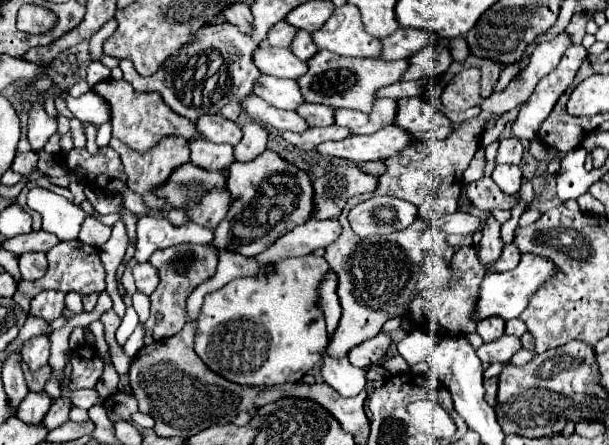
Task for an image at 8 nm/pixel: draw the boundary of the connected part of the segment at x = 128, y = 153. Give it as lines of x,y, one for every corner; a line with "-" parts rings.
114,137
110,139
110,147
116,153
120,153
120,159
122,159
122,165
124,165
124,173
128,177
128,187
134,193
142,195
144,205
148,209
154,209
154,211
158,211
158,209
162,209
166,205
166,199
158,197
154,191
158,187
162,187
170,179
170,175
172,175
172,171
176,167
180,167
180,165
184,165
184,163
190,161
190,145
188,145
188,141
186,139
178,139
178,137
166,137
154,149
150,149
150,151
146,151
145,153
132,151
128,145
124,145
122,141
118,141

